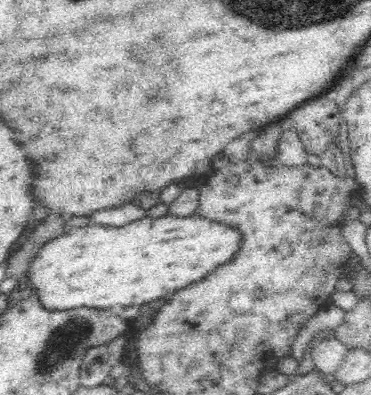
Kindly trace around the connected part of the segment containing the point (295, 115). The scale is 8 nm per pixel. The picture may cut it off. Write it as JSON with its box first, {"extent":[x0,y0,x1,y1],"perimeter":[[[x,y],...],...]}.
{"extent":[287,94,342,157],"perimeter":[[[328,94],[321,95],[293,109],[287,117],[293,122],[305,152],[318,157],[339,137],[342,111]]]}

